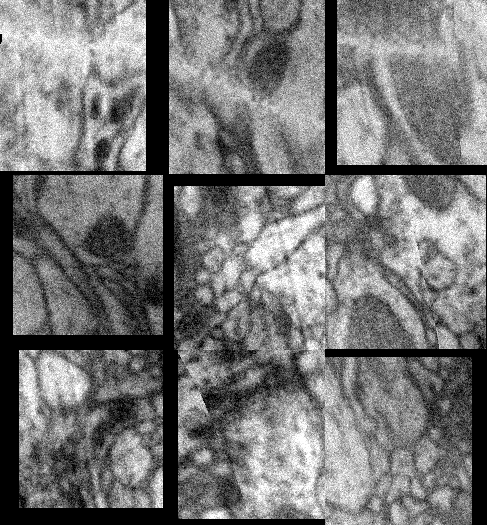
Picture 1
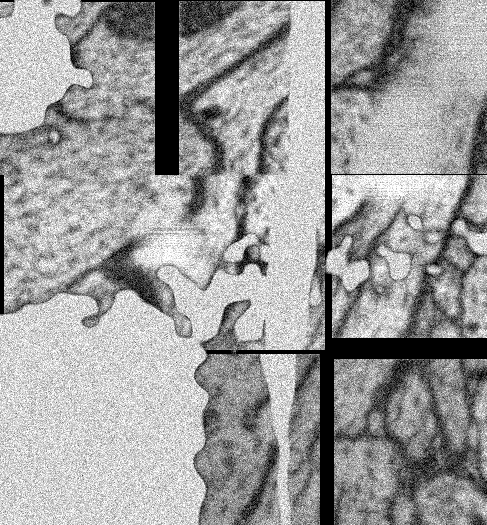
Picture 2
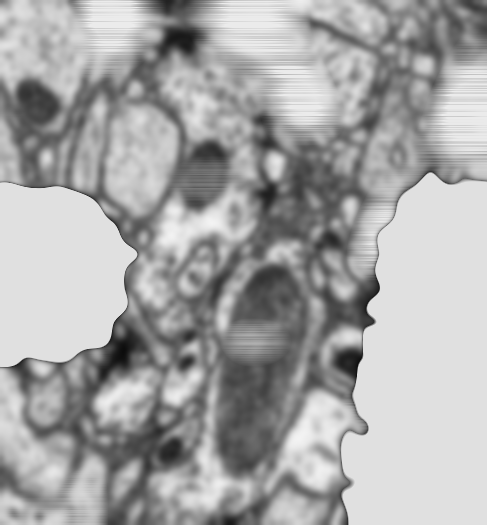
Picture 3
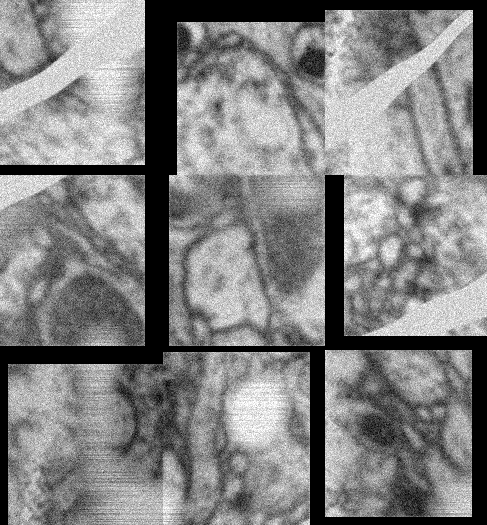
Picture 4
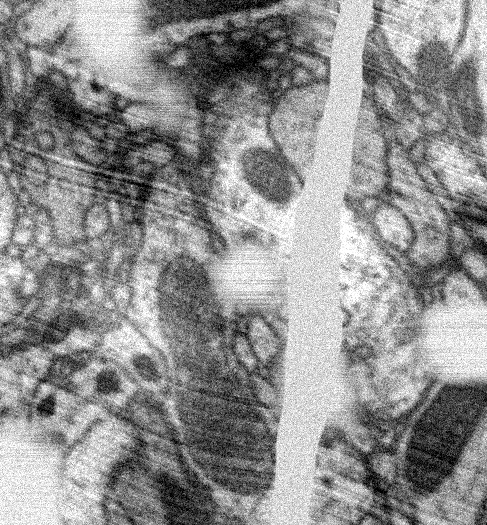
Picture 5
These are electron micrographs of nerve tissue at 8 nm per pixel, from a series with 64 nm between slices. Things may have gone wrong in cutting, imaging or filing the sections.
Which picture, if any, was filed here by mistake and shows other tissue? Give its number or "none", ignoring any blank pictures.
2

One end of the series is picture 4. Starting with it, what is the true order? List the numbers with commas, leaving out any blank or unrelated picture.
4, 3, 1, 5

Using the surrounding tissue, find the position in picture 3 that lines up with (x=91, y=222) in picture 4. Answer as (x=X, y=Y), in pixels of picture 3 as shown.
(x=260, y=219)

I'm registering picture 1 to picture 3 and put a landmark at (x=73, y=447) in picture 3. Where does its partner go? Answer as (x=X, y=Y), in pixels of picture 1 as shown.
(x=255, y=68)

